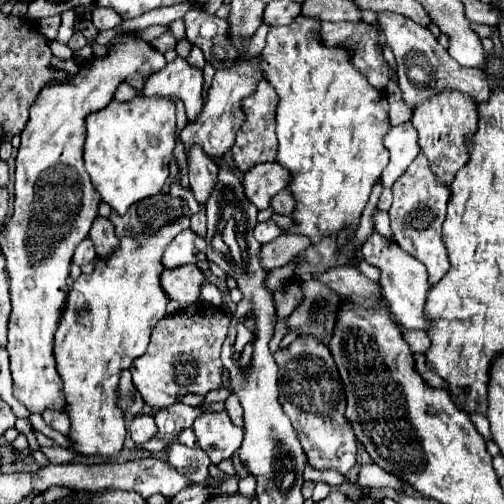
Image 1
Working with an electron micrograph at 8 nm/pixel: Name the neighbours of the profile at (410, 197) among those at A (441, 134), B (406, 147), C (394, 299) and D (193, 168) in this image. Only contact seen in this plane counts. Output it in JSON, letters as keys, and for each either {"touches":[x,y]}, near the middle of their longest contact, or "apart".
{"A":{"touches":[432,169]},"B":{"touches":[406,168]},"C":{"touches":[414,258]},"D":"apart"}

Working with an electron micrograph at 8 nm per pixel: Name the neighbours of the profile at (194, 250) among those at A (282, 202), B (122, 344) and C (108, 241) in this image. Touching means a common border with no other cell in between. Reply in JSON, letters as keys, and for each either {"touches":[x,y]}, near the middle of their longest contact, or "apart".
{"A":"apart","B":{"touches":[168,245]},"C":"apart"}

